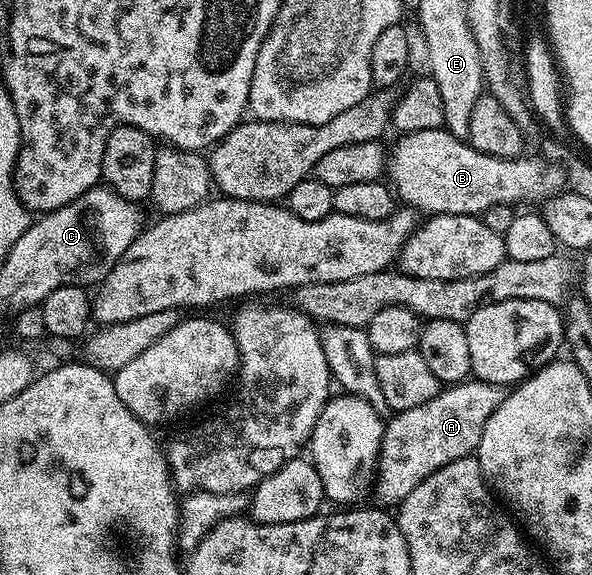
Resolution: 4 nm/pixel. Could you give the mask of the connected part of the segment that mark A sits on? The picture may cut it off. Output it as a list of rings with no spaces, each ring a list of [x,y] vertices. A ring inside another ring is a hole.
[[[470,378],[463,383],[443,387],[438,396],[432,398],[432,402],[424,402],[424,406],[394,412],[382,429],[376,469],[377,503],[397,506],[440,466],[446,466],[456,458],[474,456],[480,446],[480,434],[484,434],[484,422],[492,418],[496,406],[500,406],[507,395],[503,385]]]

